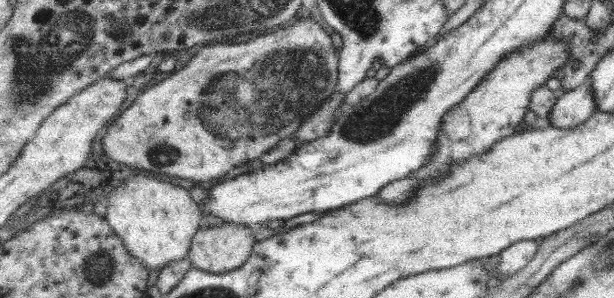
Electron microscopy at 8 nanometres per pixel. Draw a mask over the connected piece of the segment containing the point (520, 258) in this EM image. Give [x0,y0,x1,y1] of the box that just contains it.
[497,241,538,281]

